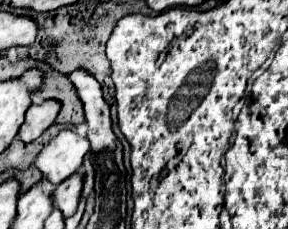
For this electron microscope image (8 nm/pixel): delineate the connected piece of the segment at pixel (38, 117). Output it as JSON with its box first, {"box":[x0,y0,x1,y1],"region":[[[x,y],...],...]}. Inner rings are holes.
{"box":[19,100,61,142],"region":[[[43,100],[41,104],[29,108],[25,114],[25,122],[19,130],[19,138],[23,142],[33,142],[35,138],[39,138],[55,122],[59,110],[61,110],[59,100]]]}

